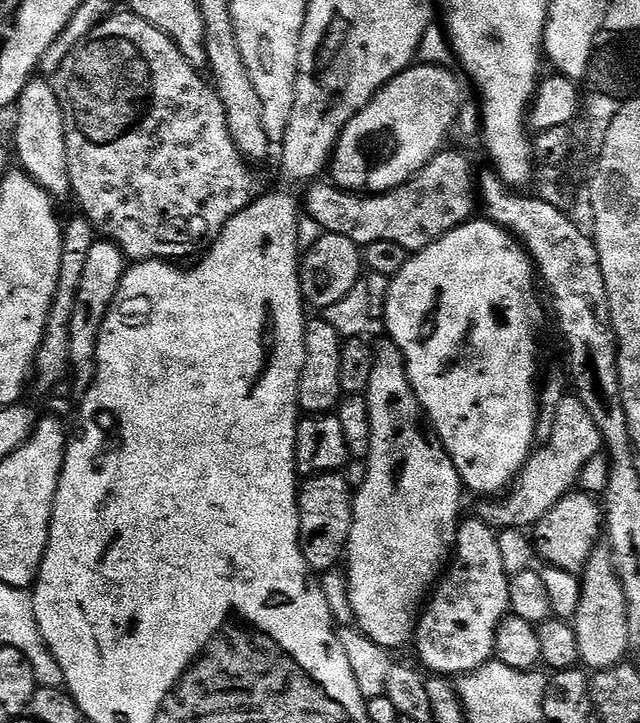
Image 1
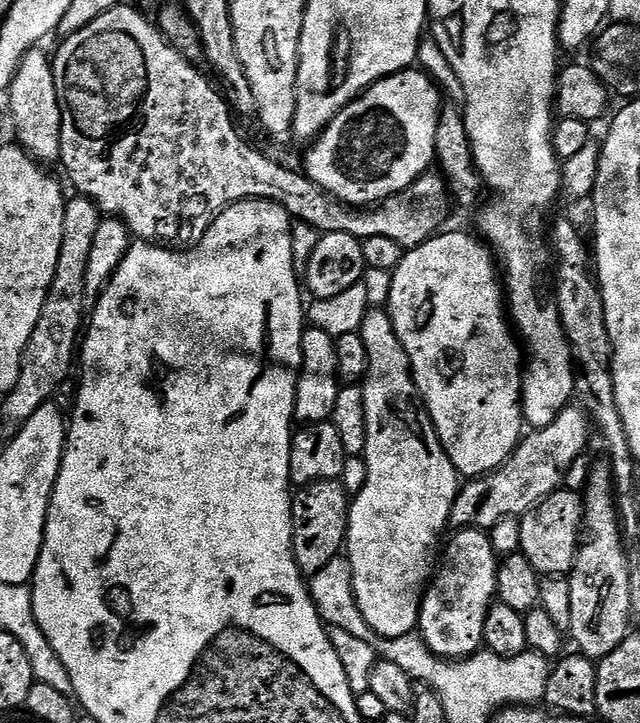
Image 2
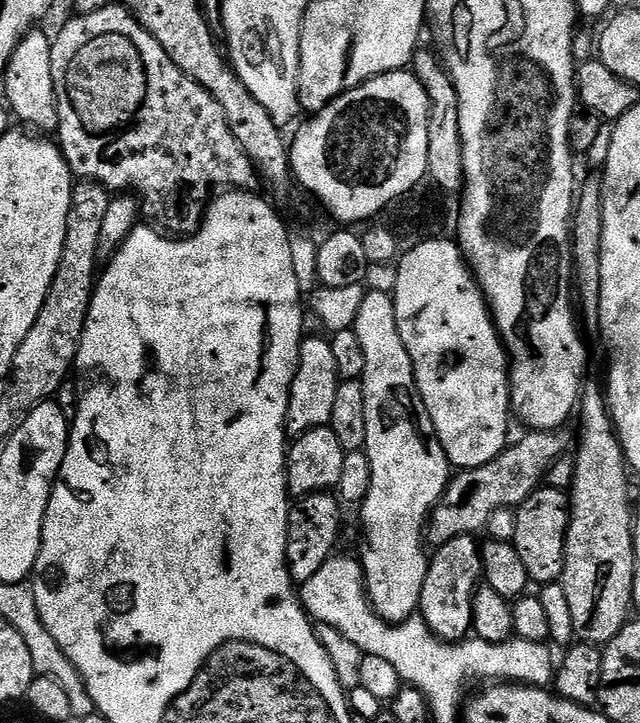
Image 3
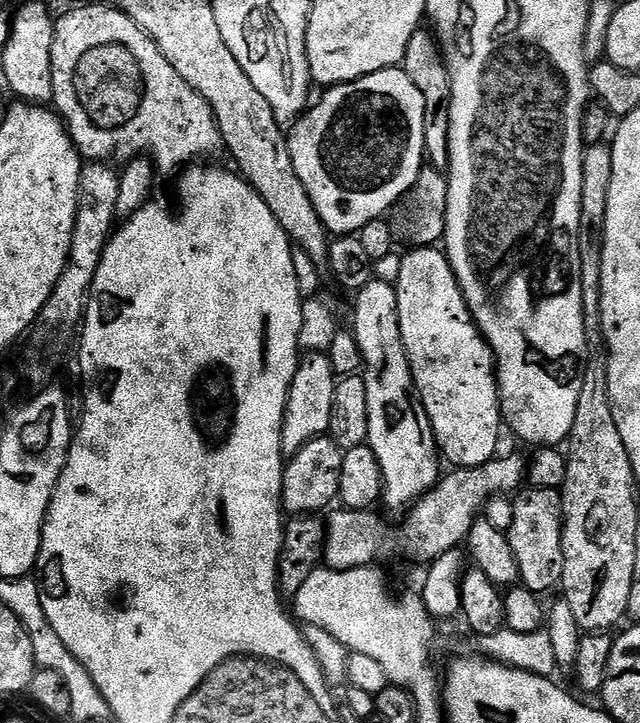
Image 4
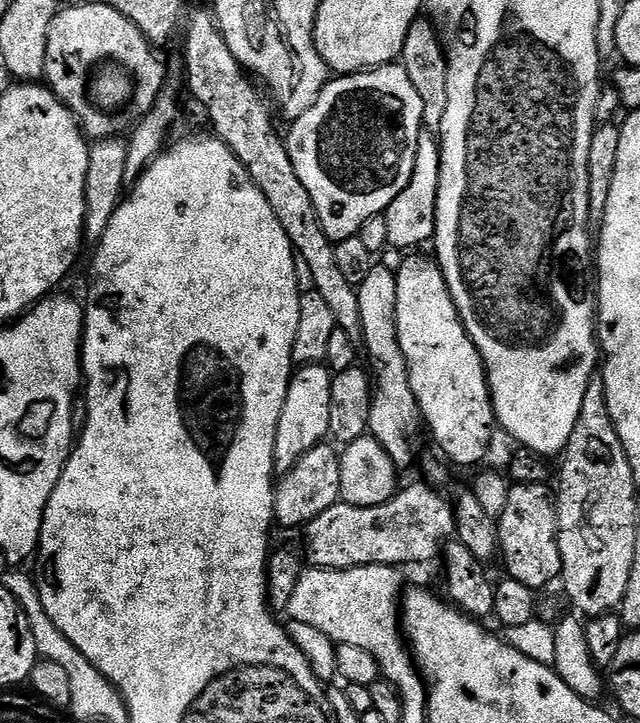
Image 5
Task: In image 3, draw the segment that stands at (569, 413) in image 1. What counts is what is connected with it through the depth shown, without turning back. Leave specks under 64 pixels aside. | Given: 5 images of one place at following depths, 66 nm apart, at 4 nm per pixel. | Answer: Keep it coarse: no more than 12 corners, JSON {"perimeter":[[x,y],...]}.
{"perimeter":[[528,430],[465,468],[428,517],[433,545],[480,534],[545,483],[568,440]]}

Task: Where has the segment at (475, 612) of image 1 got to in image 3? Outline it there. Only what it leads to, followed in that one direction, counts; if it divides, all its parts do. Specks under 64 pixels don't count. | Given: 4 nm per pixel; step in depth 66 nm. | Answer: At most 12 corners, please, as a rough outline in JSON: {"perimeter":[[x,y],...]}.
{"perimeter":[[475,535],[431,553],[419,615],[440,640],[472,632],[484,570]]}

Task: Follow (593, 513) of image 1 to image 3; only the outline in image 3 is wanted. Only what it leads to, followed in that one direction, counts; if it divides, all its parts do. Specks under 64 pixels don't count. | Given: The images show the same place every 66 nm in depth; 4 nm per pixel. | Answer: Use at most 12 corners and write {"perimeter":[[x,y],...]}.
{"perimeter":[[537,488],[510,541],[533,585],[564,574],[570,496]]}

